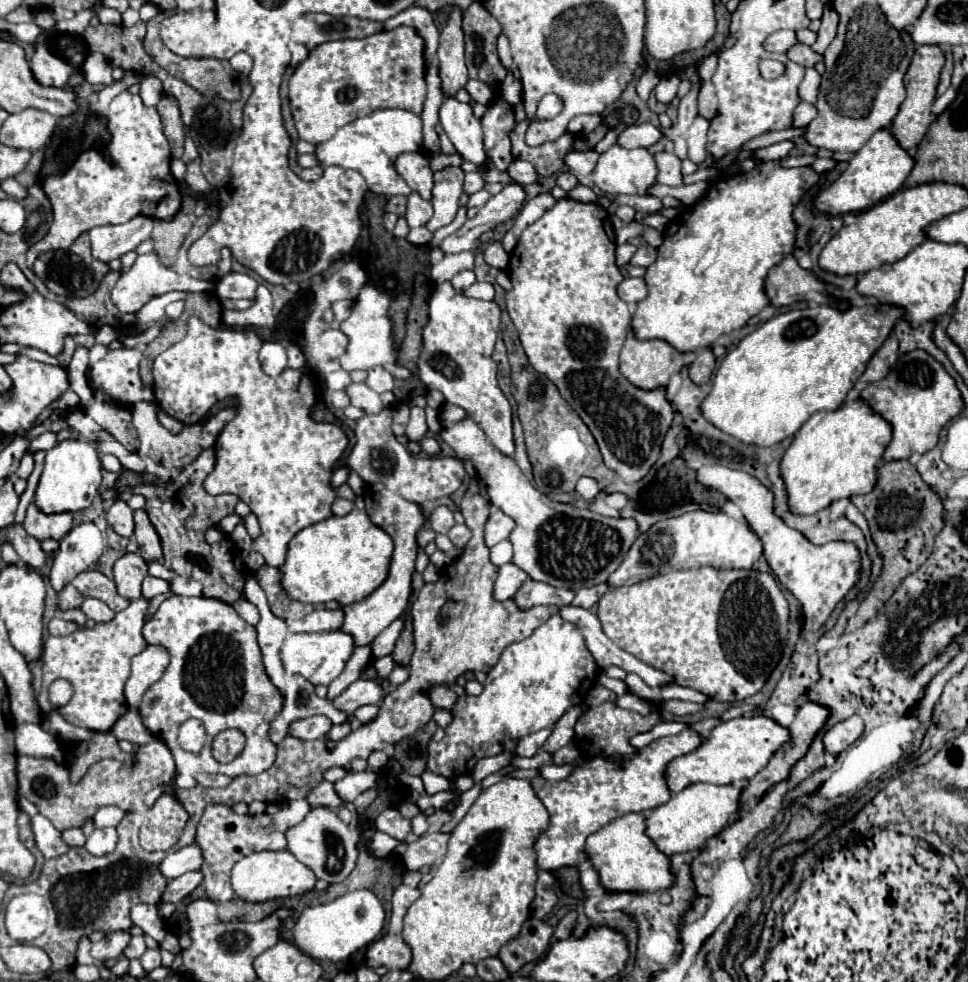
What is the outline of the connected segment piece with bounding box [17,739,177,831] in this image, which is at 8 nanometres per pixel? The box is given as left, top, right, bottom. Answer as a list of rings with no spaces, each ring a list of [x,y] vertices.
[[[155,739],[153,743],[147,743],[143,747],[137,747],[137,763],[127,769],[115,759],[95,763],[87,769],[83,779],[79,783],[69,781],[69,765],[55,761],[53,757],[19,757],[17,759],[17,777],[19,777],[19,793],[27,797],[31,803],[37,805],[39,813],[45,815],[59,831],[71,829],[71,827],[83,827],[95,811],[103,805],[115,805],[123,809],[125,813],[141,809],[141,789],[151,789],[157,785],[169,785],[173,791],[175,787],[175,759],[169,751],[169,747]]]

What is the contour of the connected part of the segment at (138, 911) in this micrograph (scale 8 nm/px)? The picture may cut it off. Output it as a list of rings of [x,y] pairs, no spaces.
[[[137,905],[131,911],[131,921],[143,929],[143,933],[151,935],[157,943],[165,937],[165,927],[159,917],[159,909],[153,905]]]

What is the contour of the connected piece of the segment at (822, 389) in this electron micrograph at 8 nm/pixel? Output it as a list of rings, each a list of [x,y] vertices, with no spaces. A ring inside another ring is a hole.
[[[833,305],[793,309],[781,313],[749,333],[719,365],[713,391],[701,403],[705,419],[709,419],[723,433],[733,435],[739,441],[755,445],[775,445],[785,437],[791,437],[817,411],[835,411],[849,389],[855,385],[869,363],[869,359],[879,351],[891,331],[881,331],[879,327],[869,327],[867,307],[851,305],[847,311],[839,311]]]

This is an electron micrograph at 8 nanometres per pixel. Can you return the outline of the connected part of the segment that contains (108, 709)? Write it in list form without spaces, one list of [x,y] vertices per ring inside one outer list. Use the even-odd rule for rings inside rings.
[[[139,597],[131,601],[127,609],[119,611],[113,623],[97,623],[95,627],[83,627],[65,637],[47,637],[43,649],[43,685],[37,697],[43,713],[53,711],[47,693],[49,685],[55,679],[67,679],[73,685],[75,693],[67,705],[59,707],[61,717],[77,727],[95,731],[109,731],[113,727],[113,723],[127,711],[123,685],[131,673],[131,657],[143,651],[147,645],[141,635],[141,627],[145,623],[149,603],[149,599]]]

